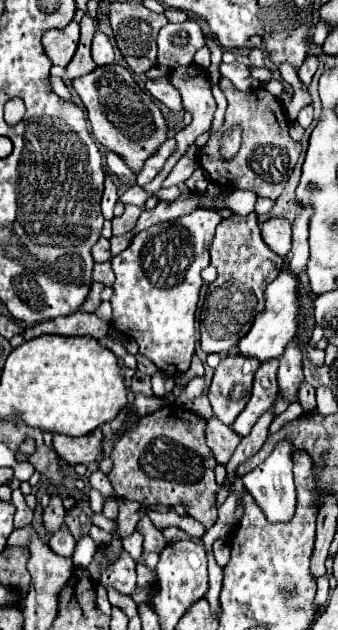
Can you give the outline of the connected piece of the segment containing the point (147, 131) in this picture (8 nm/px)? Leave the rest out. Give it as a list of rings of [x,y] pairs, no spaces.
[[[111,63],[73,79],[71,85],[87,109],[95,139],[103,147],[121,155],[131,167],[131,171],[137,173],[143,167],[145,159],[149,159],[157,151],[157,147],[167,139],[167,123],[159,107],[153,103],[151,95],[143,93],[129,69]]]

